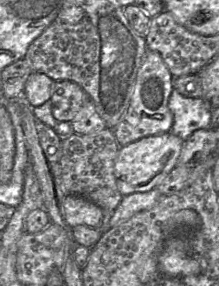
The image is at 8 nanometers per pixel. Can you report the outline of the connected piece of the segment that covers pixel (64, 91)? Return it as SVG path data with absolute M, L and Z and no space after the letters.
M69 79L55 81L50 98L54 118L71 122L84 102L89 99L88 94L77 82Z

